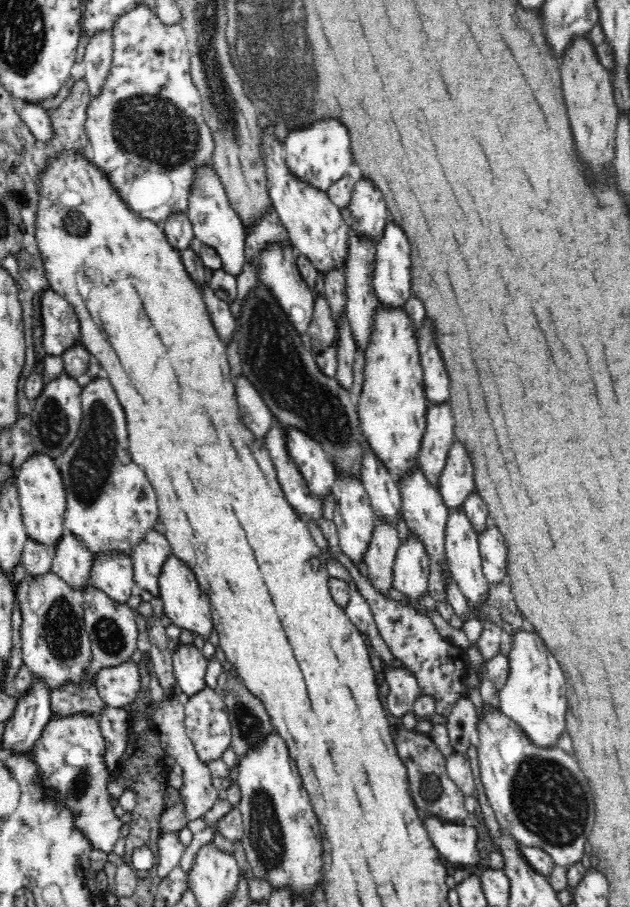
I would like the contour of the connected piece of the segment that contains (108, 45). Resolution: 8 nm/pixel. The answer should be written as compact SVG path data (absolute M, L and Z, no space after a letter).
M98 32L90 38L84 50L84 74L91 98L98 98L104 90L108 74L113 68L114 41L111 32Z

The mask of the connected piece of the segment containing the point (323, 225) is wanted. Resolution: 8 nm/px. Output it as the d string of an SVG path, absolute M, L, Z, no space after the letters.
M264 130L264 159L268 173L268 192L273 201L273 208L278 213L282 224L288 229L294 251L306 259L320 274L332 270L345 272L350 250L351 228L342 218L340 209L329 199L326 192L310 188L307 184L295 180L283 164L283 143L276 139L274 133Z

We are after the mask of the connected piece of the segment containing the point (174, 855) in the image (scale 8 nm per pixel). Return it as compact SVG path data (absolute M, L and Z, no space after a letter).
M162 827L157 836L157 854L155 858L155 877L163 879L174 867L179 866L179 860L184 854L186 845L180 838L179 831L170 831Z

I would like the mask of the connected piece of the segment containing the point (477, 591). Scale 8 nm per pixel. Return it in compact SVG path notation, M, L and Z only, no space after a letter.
M450 508L446 524L446 556L450 563L452 576L466 596L467 604L475 610L484 610L490 604L491 582L486 578L479 552L479 534L472 528L468 517L461 508Z

